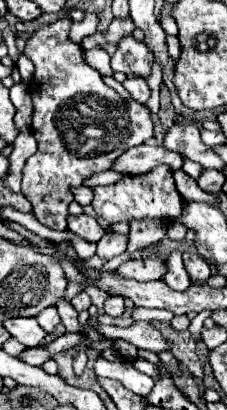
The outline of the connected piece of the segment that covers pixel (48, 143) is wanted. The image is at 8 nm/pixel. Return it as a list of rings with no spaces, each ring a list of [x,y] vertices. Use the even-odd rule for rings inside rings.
[[[64,16],[58,18],[52,24],[40,26],[32,36],[26,40],[26,58],[34,62],[36,72],[34,74],[46,74],[44,80],[30,82],[30,96],[34,104],[32,114],[32,134],[38,142],[38,150],[34,156],[26,160],[26,166],[22,170],[22,194],[30,200],[34,208],[34,216],[40,224],[52,228],[52,230],[66,230],[66,216],[68,216],[68,204],[74,200],[72,190],[80,188],[84,180],[92,178],[98,172],[112,170],[112,164],[118,160],[120,154],[124,154],[128,148],[144,144],[152,134],[152,120],[146,106],[138,104],[136,100],[124,100],[104,84],[102,74],[92,68],[84,58],[84,48],[70,40],[68,32],[72,28],[72,18]]]

